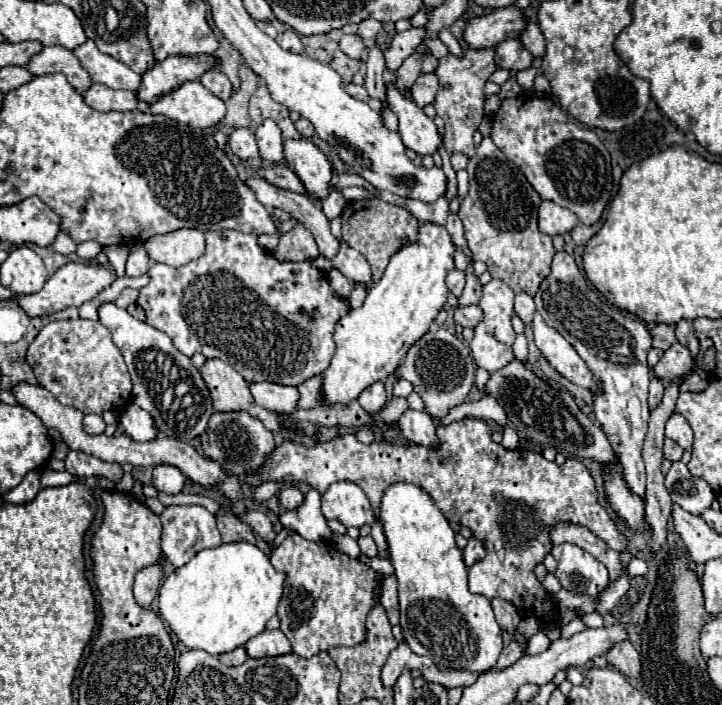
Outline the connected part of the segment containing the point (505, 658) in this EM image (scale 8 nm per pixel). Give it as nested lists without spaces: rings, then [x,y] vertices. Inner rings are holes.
[[[510,642],[510,644],[502,650],[502,654],[500,654],[496,666],[490,668],[490,670],[496,670],[496,672],[498,672],[498,668],[508,668],[508,666],[514,664],[520,656],[522,656],[522,648],[520,648],[520,644],[518,644],[518,642]]]

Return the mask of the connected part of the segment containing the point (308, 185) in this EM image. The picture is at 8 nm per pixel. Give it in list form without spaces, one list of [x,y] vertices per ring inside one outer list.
[[[286,140],[284,142],[284,160],[302,180],[306,194],[314,200],[324,200],[332,190],[332,164],[326,154],[310,140]]]

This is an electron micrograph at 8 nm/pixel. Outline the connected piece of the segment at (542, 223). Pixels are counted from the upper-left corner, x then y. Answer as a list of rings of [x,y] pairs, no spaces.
[[[542,200],[540,210],[538,210],[538,228],[544,234],[548,236],[566,234],[576,226],[576,222],[578,218],[568,208],[562,208],[550,200]]]

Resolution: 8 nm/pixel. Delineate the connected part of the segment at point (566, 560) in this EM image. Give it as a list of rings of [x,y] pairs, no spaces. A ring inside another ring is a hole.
[[[560,544],[552,548],[552,556],[558,560],[556,578],[572,594],[596,596],[608,586],[608,570],[586,550],[574,544]]]

